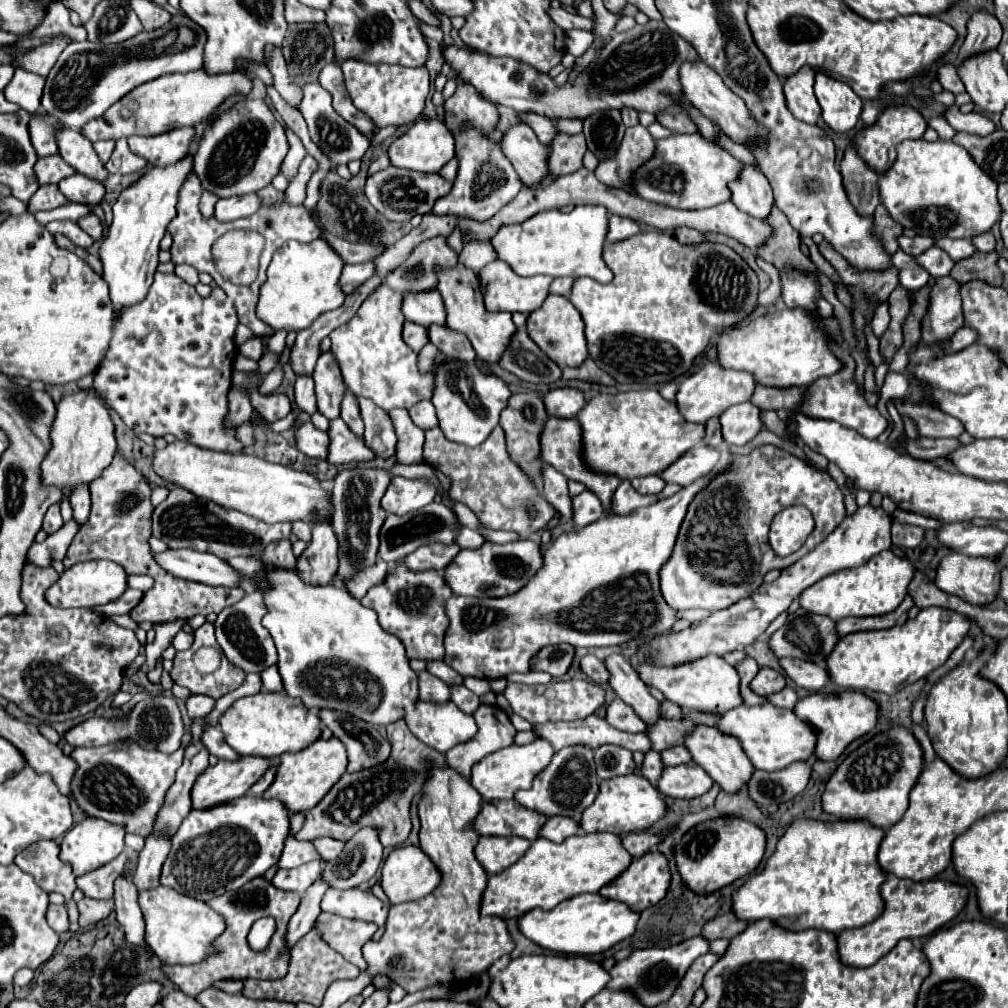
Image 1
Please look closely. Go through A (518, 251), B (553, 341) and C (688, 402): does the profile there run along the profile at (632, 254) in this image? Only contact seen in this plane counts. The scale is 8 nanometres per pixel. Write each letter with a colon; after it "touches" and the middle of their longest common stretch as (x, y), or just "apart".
A: touches (605, 264)
B: touches (583, 323)
C: touches (684, 376)

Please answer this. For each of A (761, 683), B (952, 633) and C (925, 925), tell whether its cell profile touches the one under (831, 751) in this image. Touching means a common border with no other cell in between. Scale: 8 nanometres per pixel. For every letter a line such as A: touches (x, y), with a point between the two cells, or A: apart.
A: apart
B: touches (852, 689)
C: apart

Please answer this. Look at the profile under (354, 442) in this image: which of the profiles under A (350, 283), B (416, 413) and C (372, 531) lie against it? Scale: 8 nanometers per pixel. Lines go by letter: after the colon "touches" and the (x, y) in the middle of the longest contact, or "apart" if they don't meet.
A: apart
B: apart
C: touches (348, 465)

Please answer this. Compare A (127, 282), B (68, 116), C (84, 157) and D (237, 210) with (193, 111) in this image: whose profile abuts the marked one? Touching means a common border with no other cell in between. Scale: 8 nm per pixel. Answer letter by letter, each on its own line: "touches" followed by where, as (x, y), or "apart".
A: touches (202, 121)
B: touches (137, 87)
C: touches (85, 137)
D: apart

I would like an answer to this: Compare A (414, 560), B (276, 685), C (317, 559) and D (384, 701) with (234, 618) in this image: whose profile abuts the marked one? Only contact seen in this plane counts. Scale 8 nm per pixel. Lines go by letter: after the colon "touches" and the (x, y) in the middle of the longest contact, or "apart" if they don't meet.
A: apart
B: touches (267, 667)
C: apart
D: touches (267, 629)

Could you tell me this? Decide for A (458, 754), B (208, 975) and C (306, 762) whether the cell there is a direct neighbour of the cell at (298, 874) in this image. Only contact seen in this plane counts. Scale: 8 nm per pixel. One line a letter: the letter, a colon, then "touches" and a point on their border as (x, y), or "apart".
A: apart
B: touches (284, 889)
C: apart

